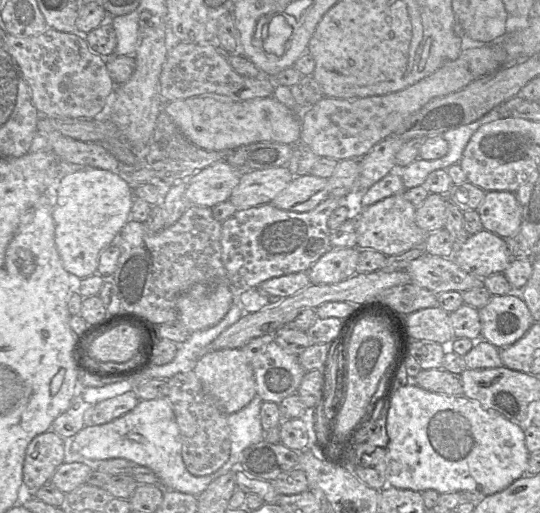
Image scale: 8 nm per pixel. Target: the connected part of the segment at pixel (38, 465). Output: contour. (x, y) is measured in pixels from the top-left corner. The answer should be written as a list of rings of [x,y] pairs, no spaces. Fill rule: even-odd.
[[[52,430],[37,435],[27,446],[23,462],[23,483],[30,488],[48,482],[64,459],[64,439]]]

